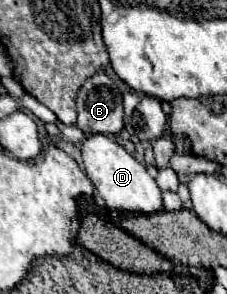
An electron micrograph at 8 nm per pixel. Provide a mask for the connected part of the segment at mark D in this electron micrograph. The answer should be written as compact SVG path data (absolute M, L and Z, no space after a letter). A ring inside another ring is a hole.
M90 135L82 143L82 161L84 171L98 189L100 197L104 197L106 207L112 211L130 211L130 213L144 213L152 215L158 209L164 209L162 205L162 191L156 185L156 181L150 177L146 167L138 163L120 143L114 139L108 139L106 135Z

